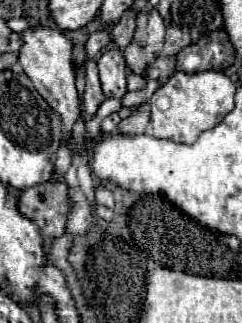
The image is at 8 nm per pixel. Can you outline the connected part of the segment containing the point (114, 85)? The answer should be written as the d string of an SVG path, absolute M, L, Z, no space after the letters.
M107 50L99 62L99 76L101 76L101 86L103 94L109 98L121 98L127 88L125 88L125 74L127 74L127 64L125 58L121 56L119 50Z

